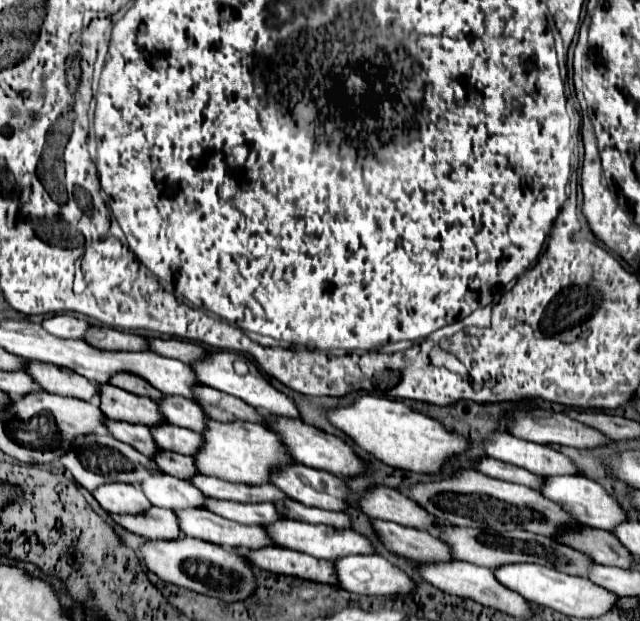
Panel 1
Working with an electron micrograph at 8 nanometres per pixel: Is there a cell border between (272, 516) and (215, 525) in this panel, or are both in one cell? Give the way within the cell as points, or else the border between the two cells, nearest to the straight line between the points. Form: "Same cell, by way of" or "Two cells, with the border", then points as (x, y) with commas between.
Two cells, with the border (205, 506), (207, 510), (213, 511), (216, 515), (221, 515), (223, 518), (230, 519), (230, 521), (243, 523), (244, 525), (264, 526)

